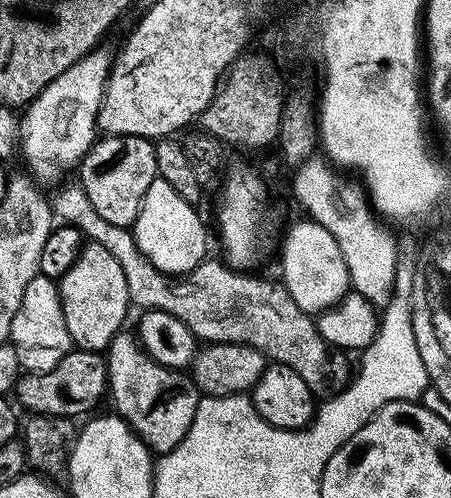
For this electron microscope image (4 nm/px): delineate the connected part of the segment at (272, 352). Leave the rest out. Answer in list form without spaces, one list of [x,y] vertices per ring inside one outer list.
[[[79,185],[62,188],[56,196],[54,194],[51,196],[50,202],[57,220],[74,225],[85,240],[102,245],[102,249],[114,253],[114,258],[118,261],[118,265],[122,265],[122,273],[126,277],[128,298],[135,306],[137,303],[144,311],[165,311],[178,317],[178,321],[182,321],[182,325],[186,325],[186,329],[190,329],[190,333],[205,344],[245,343],[250,345],[261,351],[271,362],[281,363],[294,369],[294,373],[298,373],[298,377],[302,377],[302,381],[310,385],[313,393],[321,393],[320,391],[335,393],[348,386],[350,369],[348,371],[347,357],[349,356],[344,353],[334,353],[333,348],[319,335],[316,319],[309,312],[298,309],[298,305],[294,305],[294,297],[290,297],[283,282],[271,283],[268,279],[255,279],[254,276],[248,275],[252,273],[233,269],[228,266],[227,262],[219,258],[218,260],[212,259],[213,257],[205,258],[203,263],[199,263],[187,275],[163,275],[138,249],[129,228],[110,225],[110,221],[102,221],[98,209],[90,205],[90,197],[86,197],[86,193]]]

